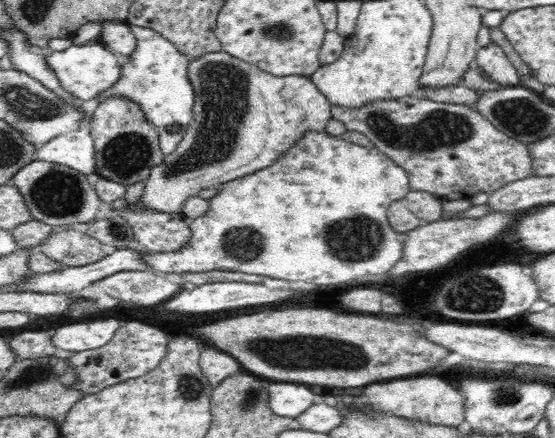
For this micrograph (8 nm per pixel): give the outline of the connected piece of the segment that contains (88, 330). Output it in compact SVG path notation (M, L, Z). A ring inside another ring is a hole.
M115 318L85 319L57 327L52 335L53 343L59 349L67 351L87 351L107 345L122 326L123 322Z

